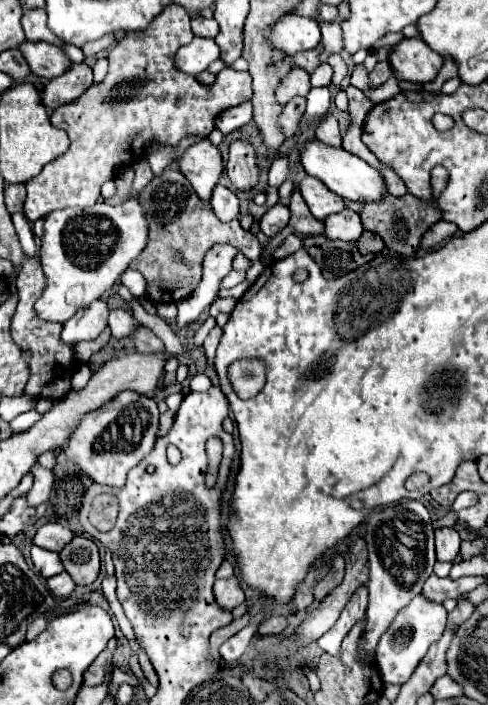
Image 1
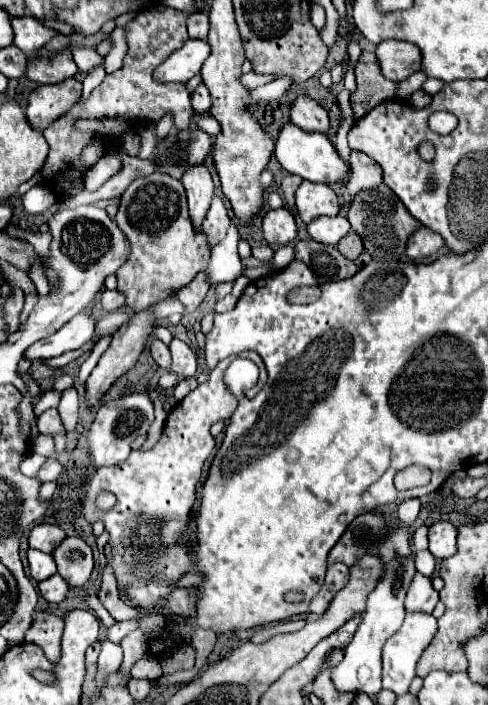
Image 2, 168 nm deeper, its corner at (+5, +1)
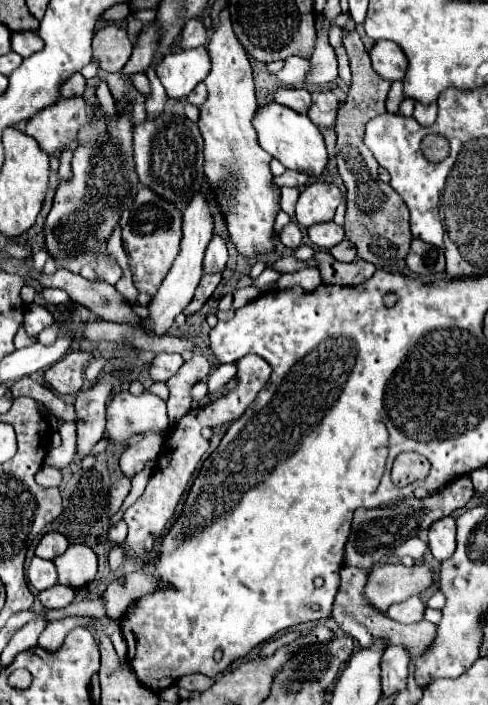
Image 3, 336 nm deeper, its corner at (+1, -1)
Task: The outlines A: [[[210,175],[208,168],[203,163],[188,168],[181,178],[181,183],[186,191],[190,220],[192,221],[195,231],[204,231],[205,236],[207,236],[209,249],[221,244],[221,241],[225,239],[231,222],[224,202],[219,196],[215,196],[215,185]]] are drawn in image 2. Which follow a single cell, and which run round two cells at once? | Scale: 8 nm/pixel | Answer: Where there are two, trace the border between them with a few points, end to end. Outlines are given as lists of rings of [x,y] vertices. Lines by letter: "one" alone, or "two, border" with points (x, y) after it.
A: two, border (214, 194), (202, 220), (201, 230)

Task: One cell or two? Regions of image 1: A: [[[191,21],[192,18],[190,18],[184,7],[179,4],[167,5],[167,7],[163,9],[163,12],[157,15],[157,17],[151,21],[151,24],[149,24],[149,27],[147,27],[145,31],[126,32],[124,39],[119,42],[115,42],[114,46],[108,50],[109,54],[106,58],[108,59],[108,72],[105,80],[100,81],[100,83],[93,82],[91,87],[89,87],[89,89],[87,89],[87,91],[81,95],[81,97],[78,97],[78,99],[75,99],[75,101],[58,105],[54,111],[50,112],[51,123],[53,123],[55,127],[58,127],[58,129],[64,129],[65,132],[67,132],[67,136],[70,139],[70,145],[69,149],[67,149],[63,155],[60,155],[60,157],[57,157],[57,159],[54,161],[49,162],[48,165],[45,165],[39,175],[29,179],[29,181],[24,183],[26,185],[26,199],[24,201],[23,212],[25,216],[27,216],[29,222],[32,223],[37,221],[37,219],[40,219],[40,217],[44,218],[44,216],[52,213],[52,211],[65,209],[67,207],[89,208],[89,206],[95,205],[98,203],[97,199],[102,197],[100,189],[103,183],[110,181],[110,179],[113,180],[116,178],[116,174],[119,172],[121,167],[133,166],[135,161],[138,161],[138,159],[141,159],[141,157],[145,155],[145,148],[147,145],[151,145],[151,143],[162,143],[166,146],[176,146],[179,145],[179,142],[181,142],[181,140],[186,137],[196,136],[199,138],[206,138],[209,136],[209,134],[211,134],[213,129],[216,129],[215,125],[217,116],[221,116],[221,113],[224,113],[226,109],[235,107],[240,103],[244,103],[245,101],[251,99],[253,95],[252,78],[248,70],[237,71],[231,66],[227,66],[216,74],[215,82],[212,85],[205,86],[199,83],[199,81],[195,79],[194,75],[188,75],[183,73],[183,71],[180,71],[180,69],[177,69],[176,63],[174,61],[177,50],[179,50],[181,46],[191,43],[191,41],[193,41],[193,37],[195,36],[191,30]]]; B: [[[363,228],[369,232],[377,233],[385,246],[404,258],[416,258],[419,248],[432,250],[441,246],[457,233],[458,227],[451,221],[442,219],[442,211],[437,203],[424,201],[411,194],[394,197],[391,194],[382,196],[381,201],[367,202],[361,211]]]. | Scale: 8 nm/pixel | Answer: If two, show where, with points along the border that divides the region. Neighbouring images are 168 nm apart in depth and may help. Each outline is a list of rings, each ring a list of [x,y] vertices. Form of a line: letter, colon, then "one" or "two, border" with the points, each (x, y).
A: one
B: two, border (442, 220), (435, 222), (422, 235), (420, 246)

